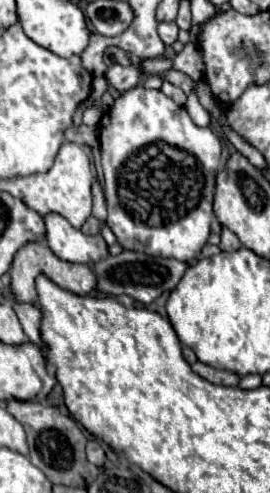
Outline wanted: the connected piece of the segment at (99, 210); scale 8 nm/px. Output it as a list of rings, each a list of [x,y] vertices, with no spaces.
[[[99,182],[93,184],[93,216],[95,216],[99,222],[105,222],[105,218],[107,218],[105,200],[103,200],[103,190],[101,190],[101,184],[99,184]]]

